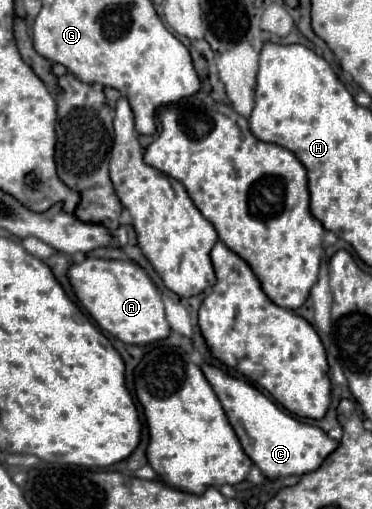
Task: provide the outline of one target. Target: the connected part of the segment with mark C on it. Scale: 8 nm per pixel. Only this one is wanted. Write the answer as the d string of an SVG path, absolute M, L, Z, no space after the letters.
M202 366L202 372L206 374L206 380L214 388L216 396L220 398L220 404L222 404L244 452L250 456L254 466L258 470L262 470L262 474L266 478L276 480L276 478L284 478L284 476L292 476L292 474L302 476L306 472L312 472L338 446L338 442L330 440L326 436L326 432L322 432L316 426L296 420L292 414L284 412L270 398L266 398L262 392L258 392L252 384L232 378L216 366Z

